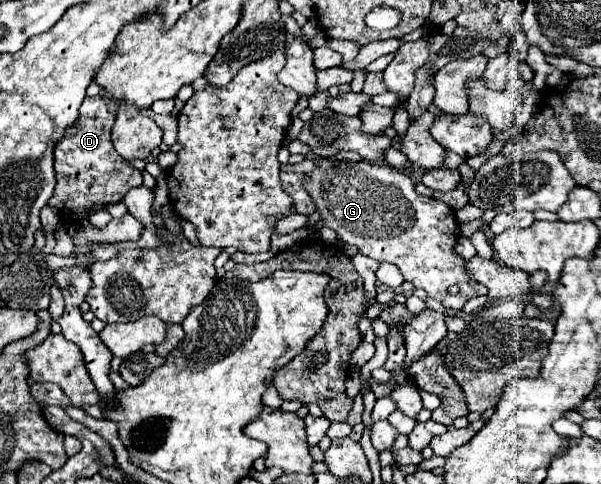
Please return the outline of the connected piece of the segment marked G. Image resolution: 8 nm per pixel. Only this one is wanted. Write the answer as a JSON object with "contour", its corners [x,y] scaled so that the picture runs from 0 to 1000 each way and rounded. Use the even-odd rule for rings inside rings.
{"contour":[[[521,326],[521,335],[527,347],[511,360],[507,393],[521,409],[524,434],[534,442],[537,467],[557,475],[574,504],[594,508],[601,525],[621,537],[657,545],[677,583],[684,583],[691,595],[707,599],[717,616],[730,620],[747,640],[767,640],[777,620],[810,607],[807,591],[794,587],[794,579],[787,583],[787,574],[774,562],[774,533],[757,525],[764,463],[757,438],[744,421],[714,405],[697,405],[681,364],[641,339],[614,339],[611,331],[571,335],[557,326]],[[750,591],[764,591],[764,603],[747,607]]]}

